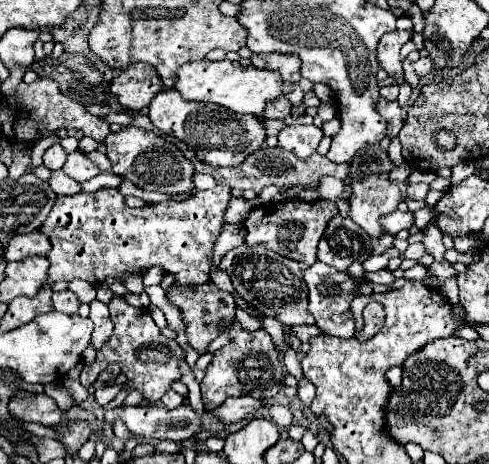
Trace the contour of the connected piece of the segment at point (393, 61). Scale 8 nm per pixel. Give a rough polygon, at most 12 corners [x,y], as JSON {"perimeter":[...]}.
{"perimeter":[[411,30],[389,32],[377,46],[381,68],[403,80],[399,50],[413,36]]}

